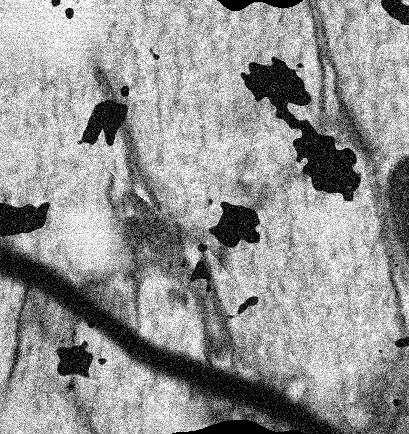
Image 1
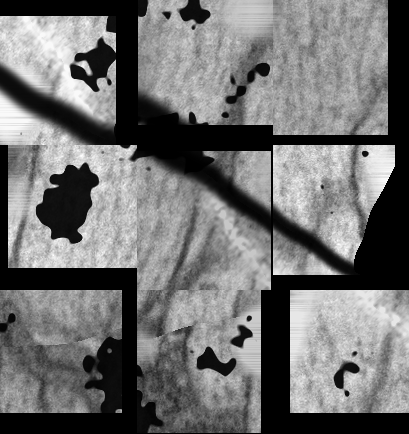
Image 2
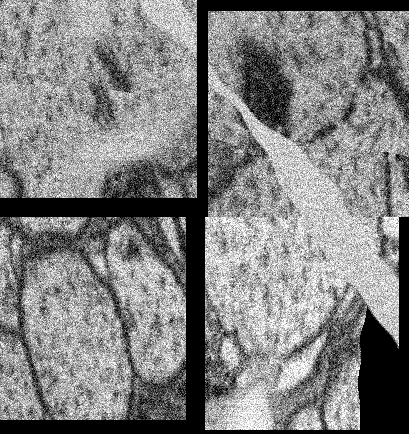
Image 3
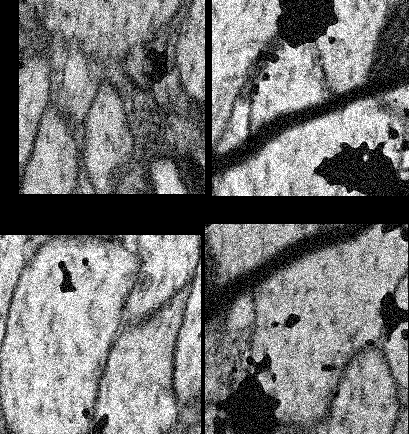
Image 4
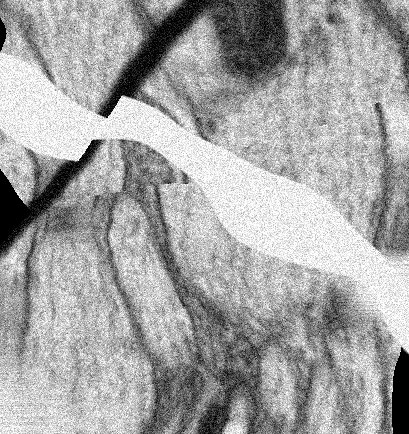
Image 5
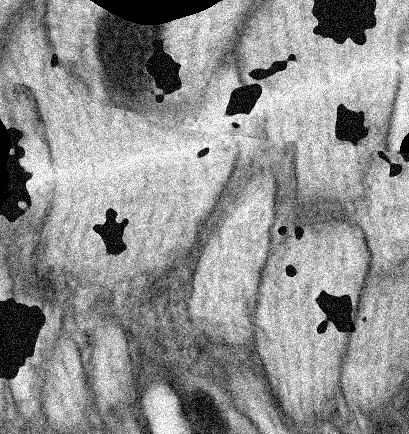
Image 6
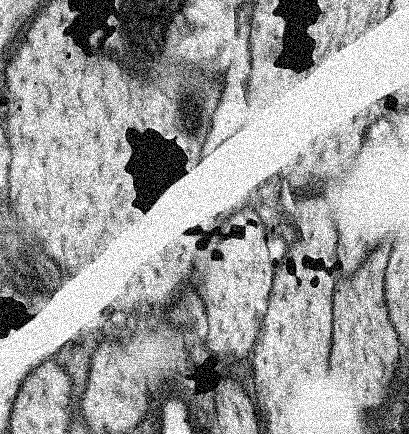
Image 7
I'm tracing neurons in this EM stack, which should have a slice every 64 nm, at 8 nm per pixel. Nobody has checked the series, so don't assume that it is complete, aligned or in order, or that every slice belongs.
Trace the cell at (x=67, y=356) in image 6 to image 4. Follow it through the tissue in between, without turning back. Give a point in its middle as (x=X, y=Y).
(x=48, y=187)

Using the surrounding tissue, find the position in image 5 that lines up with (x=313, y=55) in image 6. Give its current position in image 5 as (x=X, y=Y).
(x=110, y=61)

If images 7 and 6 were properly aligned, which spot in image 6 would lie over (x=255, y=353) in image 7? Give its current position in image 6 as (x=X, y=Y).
(x=250, y=324)

